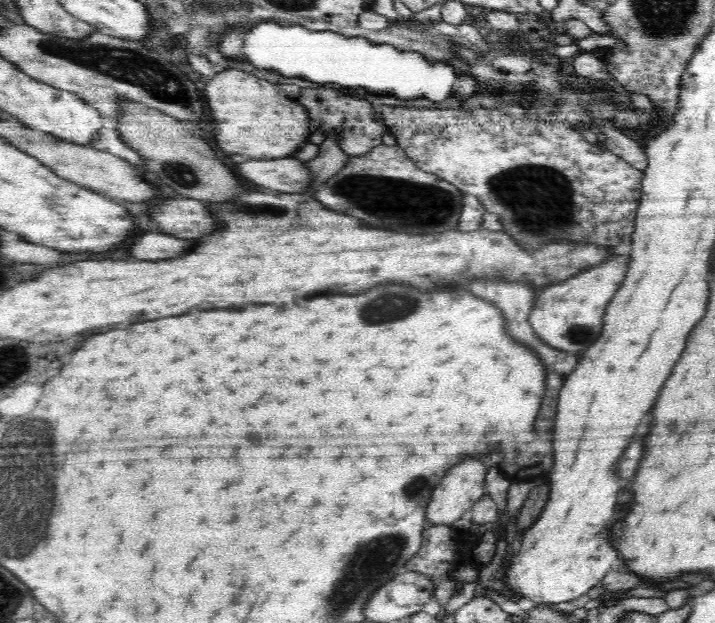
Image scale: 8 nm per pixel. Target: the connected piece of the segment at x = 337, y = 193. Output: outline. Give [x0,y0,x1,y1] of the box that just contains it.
[314,144,464,234]

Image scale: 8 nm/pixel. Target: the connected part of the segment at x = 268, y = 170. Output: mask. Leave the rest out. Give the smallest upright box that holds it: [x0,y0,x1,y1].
[232,158,312,194]

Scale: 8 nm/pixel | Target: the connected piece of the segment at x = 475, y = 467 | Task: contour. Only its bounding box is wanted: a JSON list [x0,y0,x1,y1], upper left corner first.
[426,458,487,527]

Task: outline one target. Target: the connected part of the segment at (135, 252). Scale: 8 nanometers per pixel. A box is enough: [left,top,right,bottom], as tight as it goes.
[128,232,192,260]

